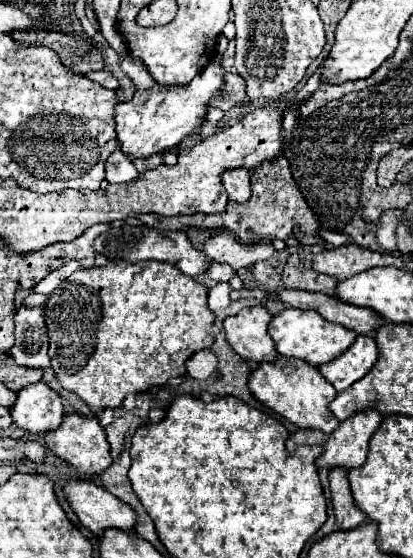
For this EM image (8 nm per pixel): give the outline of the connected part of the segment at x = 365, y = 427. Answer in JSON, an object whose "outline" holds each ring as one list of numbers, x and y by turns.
{"outline":[[365,410,365,412,357,412,355,416,351,416,349,420,345,420,343,424,339,424,339,428,333,434,329,434,329,436,325,436,319,430,297,430,289,438,289,446,293,446,293,448,289,448,289,452,295,452,295,446,303,446,303,444,307,444,307,446,321,446,323,454,317,458,317,466,319,468,337,468,337,466,347,468,347,470,359,468,367,460,369,440,375,434,375,430,379,428,381,420,383,420,381,412,377,412,377,410]]}

